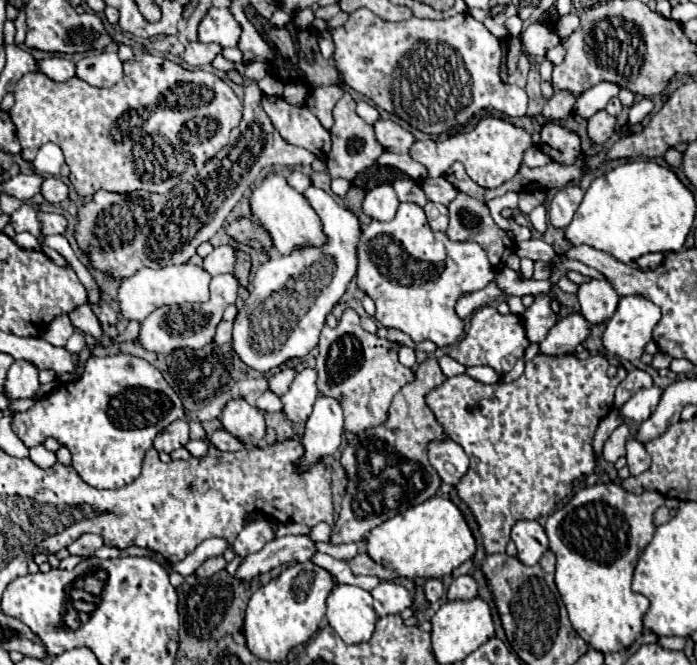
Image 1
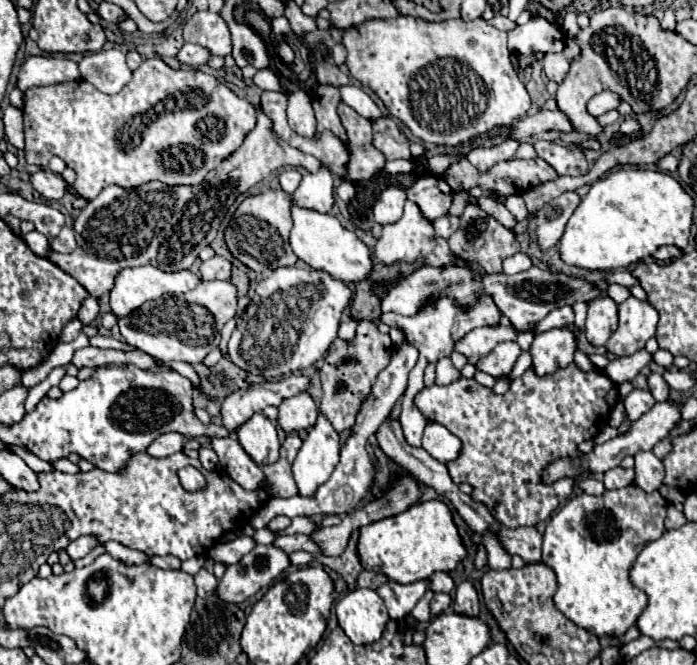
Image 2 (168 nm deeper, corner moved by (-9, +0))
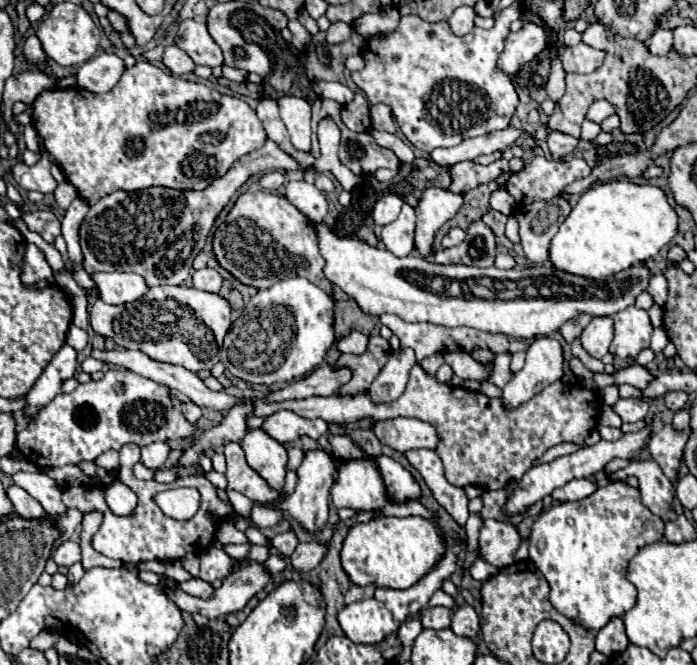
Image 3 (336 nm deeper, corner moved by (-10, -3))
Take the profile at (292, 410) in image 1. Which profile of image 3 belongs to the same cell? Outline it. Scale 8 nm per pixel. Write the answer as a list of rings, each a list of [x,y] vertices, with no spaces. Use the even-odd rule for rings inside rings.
[[[278,411],[264,419],[262,429],[276,439],[278,443],[292,443],[294,439],[308,435],[312,439],[322,437],[328,431],[328,425],[322,419],[302,419],[300,415],[294,415],[292,411]]]

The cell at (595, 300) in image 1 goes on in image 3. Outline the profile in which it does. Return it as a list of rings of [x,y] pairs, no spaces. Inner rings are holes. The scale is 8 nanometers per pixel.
[[[594,317],[588,323],[588,327],[582,331],[580,341],[582,341],[582,347],[592,357],[602,359],[608,353],[608,347],[612,343],[612,335],[614,335],[614,329],[610,323],[610,317]]]

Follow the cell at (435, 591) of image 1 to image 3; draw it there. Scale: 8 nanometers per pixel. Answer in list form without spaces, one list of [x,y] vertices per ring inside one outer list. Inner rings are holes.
[[[428,607],[422,613],[422,627],[424,629],[446,629],[450,625],[450,615],[452,611],[446,607]]]

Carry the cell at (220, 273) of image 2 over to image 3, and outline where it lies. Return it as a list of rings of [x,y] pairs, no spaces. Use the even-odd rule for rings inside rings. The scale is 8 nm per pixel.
[[[200,269],[192,273],[192,283],[196,289],[200,291],[208,291],[208,293],[218,293],[222,287],[222,277],[218,275],[218,271],[214,269]]]

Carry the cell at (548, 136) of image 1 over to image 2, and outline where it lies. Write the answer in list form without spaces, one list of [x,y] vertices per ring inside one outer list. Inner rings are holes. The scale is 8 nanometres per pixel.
[[[539,140],[535,144],[537,154],[551,164],[559,176],[581,176],[589,172],[589,164],[585,158],[585,152],[581,148],[567,148],[555,142],[547,142],[547,140]]]

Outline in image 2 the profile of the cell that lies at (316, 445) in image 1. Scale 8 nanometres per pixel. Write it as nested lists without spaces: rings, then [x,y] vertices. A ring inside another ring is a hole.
[[[319,414],[293,464],[293,476],[301,496],[311,496],[329,480],[339,462],[339,450],[339,432],[323,414]]]

